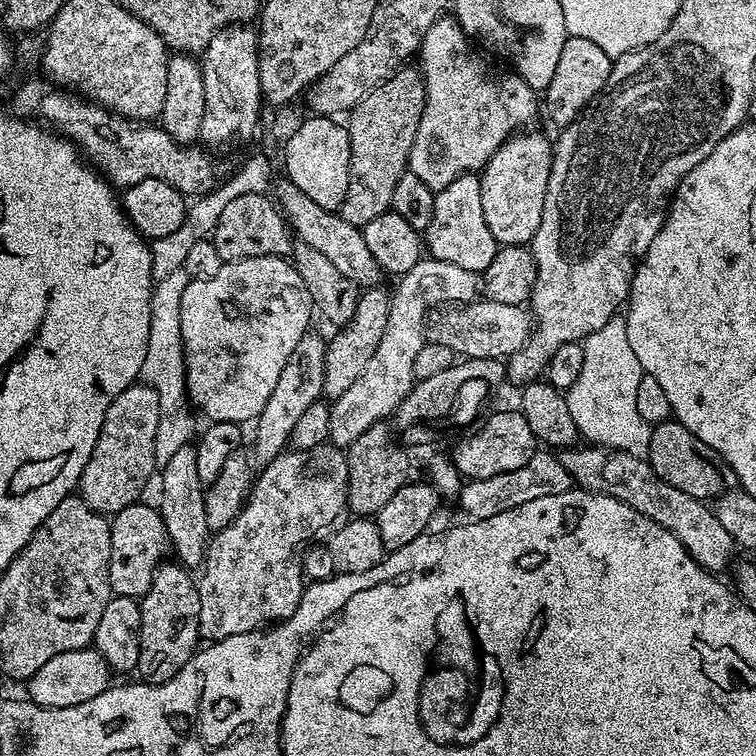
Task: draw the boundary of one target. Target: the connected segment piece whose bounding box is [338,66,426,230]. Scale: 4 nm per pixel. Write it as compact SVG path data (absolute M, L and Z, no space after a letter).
M405 66L389 80L382 82L362 102L358 102L346 120L350 137L350 178L346 198L342 198L338 213L350 225L363 230L378 214L389 211L398 178L408 171L410 146L418 134L418 122L424 109L424 75L419 67Z

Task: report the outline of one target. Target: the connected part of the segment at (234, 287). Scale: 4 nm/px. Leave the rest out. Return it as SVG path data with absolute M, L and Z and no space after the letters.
M283 256L242 258L224 263L214 278L190 280L182 295L181 328L185 352L185 386L191 407L208 415L209 421L234 422L241 426L255 421L270 399L294 346L302 342L314 317L310 290L291 259Z

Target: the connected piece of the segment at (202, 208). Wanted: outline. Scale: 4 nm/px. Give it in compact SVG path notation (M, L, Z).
M252 156L240 169L237 170L236 176L232 176L224 185L213 187L211 192L205 192L191 205L188 217L182 222L182 226L178 226L178 230L174 230L174 234L166 234L166 238L158 238L151 241L152 250L152 278L153 281L166 278L168 274L184 267L186 257L188 257L190 249L199 242L199 240L207 240L214 226L218 226L218 218L222 214L222 209L228 203L238 198L238 194L246 194L247 192L264 192L266 186L263 184L264 171L268 168L268 160L264 156Z

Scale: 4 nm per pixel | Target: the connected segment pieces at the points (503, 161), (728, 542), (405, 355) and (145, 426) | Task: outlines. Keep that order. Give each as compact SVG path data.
M520 130L509 136L479 173L482 214L486 217L486 226L490 226L490 234L494 234L496 243L500 246L506 244L531 245L534 234L542 222L542 206L546 198L546 186L550 182L554 144L542 133L528 131Z
M573 446L559 453L560 461L566 466L566 470L570 470L573 481L579 487L618 498L638 510L638 514L658 522L658 526L670 530L678 537L684 549L709 572L720 574L724 567L729 567L728 551L734 548L734 541L730 534L726 534L722 522L718 522L715 511L705 501L690 498L690 494L674 490L670 482L662 482L662 478L654 474L647 459L599 446L580 447Z
M421 258L414 270L399 277L395 283L396 292L394 288L388 301L388 328L382 334L378 350L374 350L374 358L370 358L351 386L331 401L330 440L337 446L352 444L354 438L366 434L370 426L391 417L406 394L410 394L414 383L414 362L426 342L424 315L428 307L435 300L471 302L478 296L477 273L431 258Z
M146 383L131 384L122 390L122 394L118 394L118 398L114 398L114 402L110 402L110 410L106 410L94 454L90 454L90 462L86 462L86 470L82 470L78 485L80 499L86 501L95 512L115 514L143 497L140 495L148 479L151 476L153 479L157 471L154 438L158 422L158 394Z

